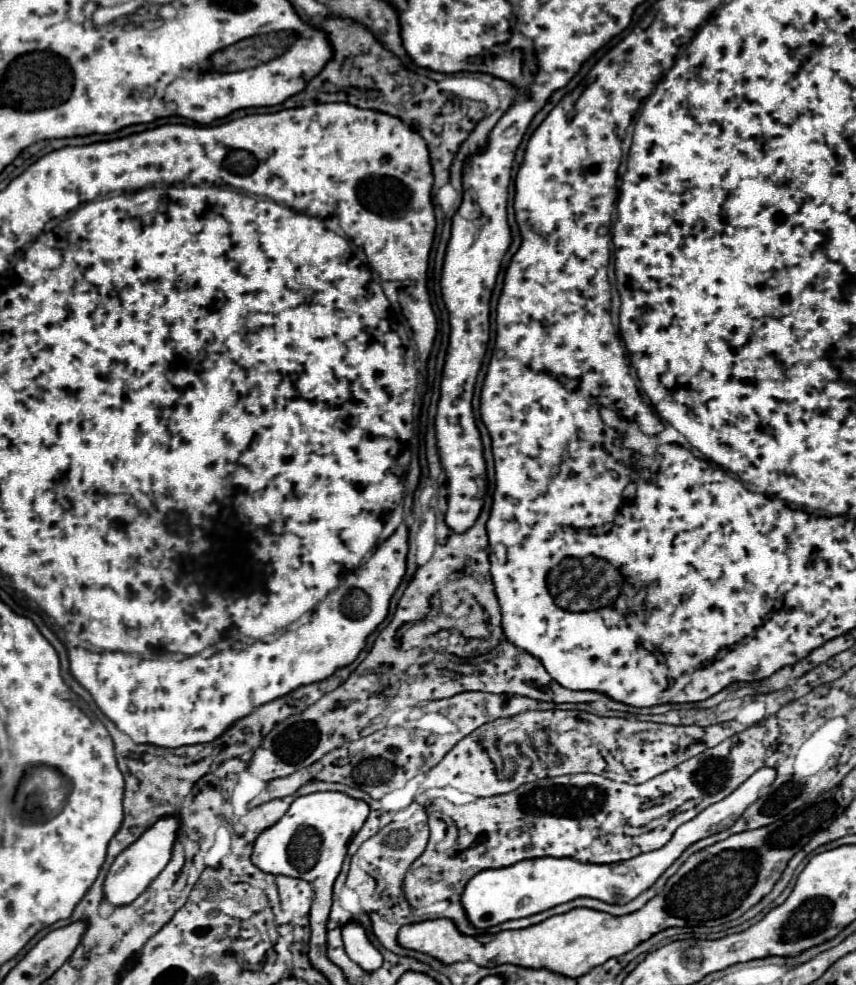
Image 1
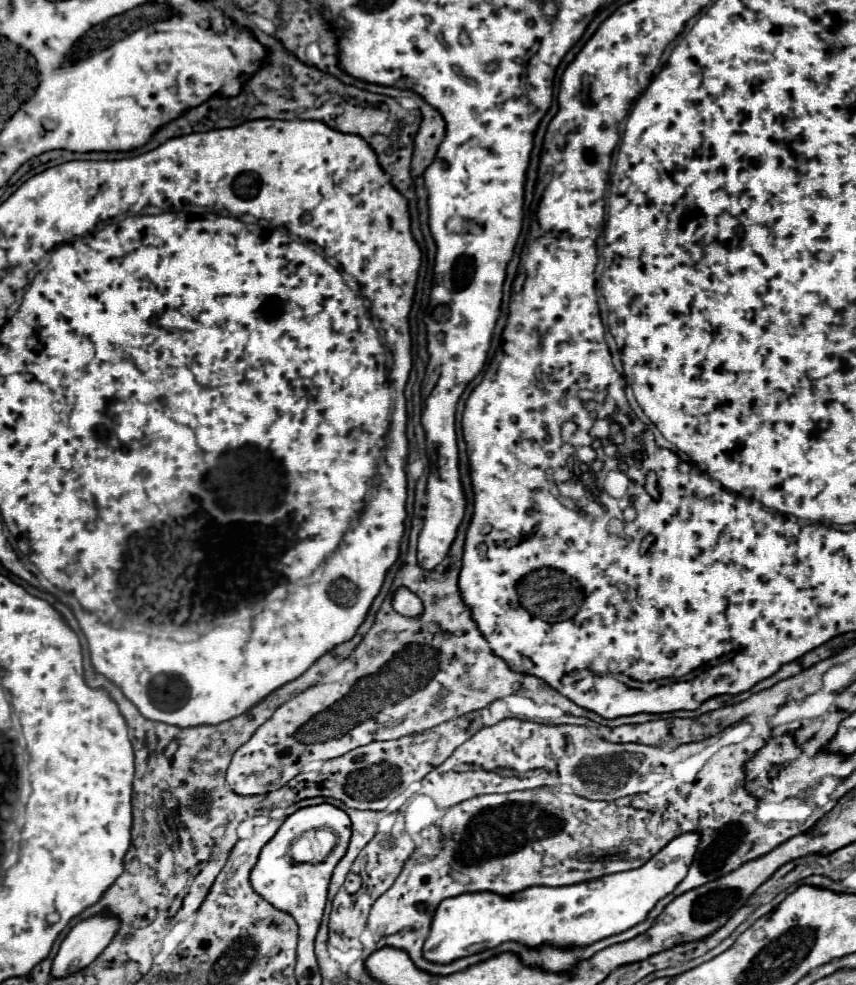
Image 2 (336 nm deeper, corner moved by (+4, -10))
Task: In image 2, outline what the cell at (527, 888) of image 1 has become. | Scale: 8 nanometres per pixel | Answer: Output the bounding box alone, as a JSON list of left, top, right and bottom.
[423,832,699,964]

